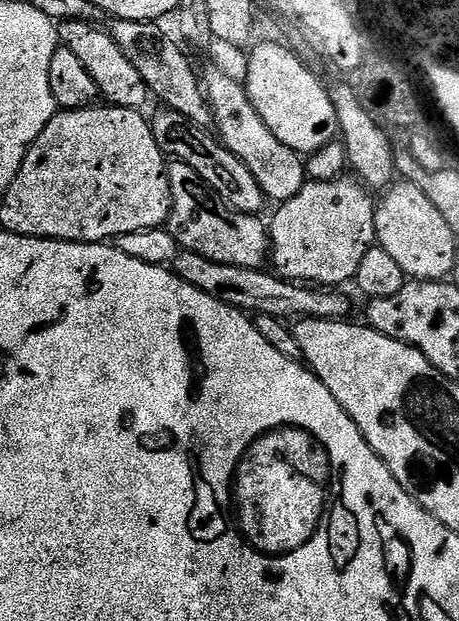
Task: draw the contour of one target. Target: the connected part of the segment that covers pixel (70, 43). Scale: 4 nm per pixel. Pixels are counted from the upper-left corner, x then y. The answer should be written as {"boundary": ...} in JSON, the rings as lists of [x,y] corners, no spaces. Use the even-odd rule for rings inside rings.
{"boundary":[[[62,21],[59,22],[61,46],[74,51],[74,56],[82,63],[82,67],[90,73],[90,79],[98,87],[100,97],[113,109],[139,109],[145,108],[144,104],[150,101],[150,94],[146,87],[146,79],[138,75],[138,67],[122,55],[118,43],[109,33],[104,32],[99,24],[87,21]]]}

